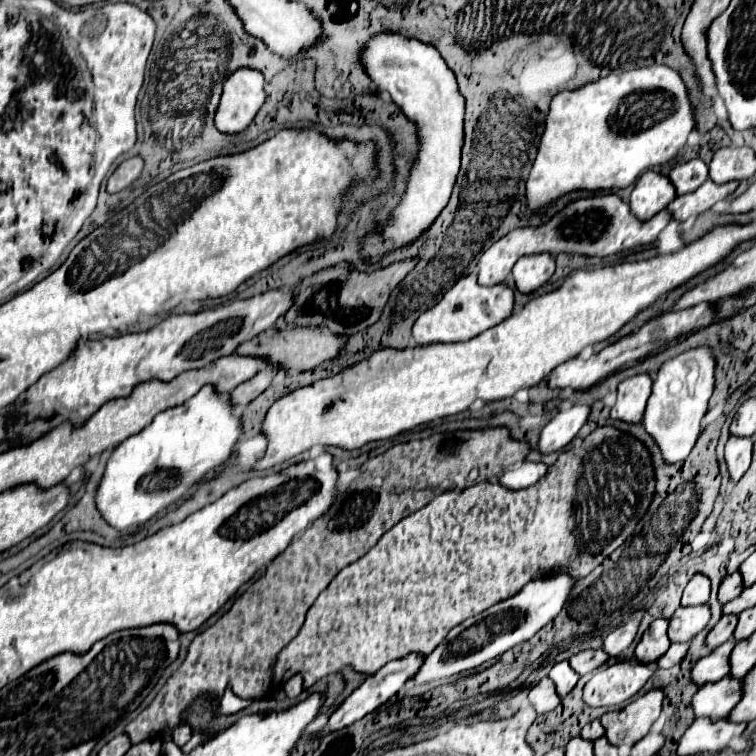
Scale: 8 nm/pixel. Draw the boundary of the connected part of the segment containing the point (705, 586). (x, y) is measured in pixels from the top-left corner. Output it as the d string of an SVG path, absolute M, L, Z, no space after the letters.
M697 573L697 575L687 583L687 587L685 587L685 591L683 591L681 605L701 605L701 603L707 603L709 591L711 591L711 581L709 581L709 577Z

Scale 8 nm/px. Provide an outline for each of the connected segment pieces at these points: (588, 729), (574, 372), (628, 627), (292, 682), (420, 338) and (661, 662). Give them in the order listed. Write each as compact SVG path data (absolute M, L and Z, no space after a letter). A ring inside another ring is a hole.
M599 719L587 723L587 725L583 727L583 731L581 731L581 737L583 737L583 739L589 739L589 741L595 741L595 739L599 739L599 737L603 737L603 735L605 735L605 729L603 729L603 725L601 725Z
M745 294L737 297L729 297L722 300L717 309L711 307L708 303L699 303L699 307L691 307L691 309L683 309L683 311L671 311L671 313L663 313L663 315L657 315L653 319L649 319L639 331L635 333L629 333L621 339L617 339L615 343L609 343L605 349L601 349L599 353L593 353L589 359L569 359L565 361L563 365L559 365L549 377L549 387L575 387L575 389L589 389L591 385L595 385L599 379L611 375L613 371L621 369L625 363L629 361L637 361L637 359L643 359L647 353L653 353L657 351L659 347L667 345L669 341L681 337L681 335L687 335L695 329L703 329L707 325L711 325L717 317L723 319L727 315L732 315L737 312L740 306L744 303Z
M628 619L624 621L617 629L613 629L613 631L605 637L603 649L605 649L611 657L621 655L621 653L631 645L631 641L634 640L639 625L640 620L638 619Z
M297 673L297 675L293 675L285 685L283 685L283 689L285 689L285 693L287 693L287 697L297 697L301 691L303 691L303 677Z
M465 275L461 277L435 307L427 309L419 315L413 327L413 337L419 345L437 343L437 341L469 341L471 337L487 331L489 327L501 323L513 313L513 289L505 283L493 285L493 287L481 287L477 283L477 275Z
M673 643L673 645L667 649L667 653L657 659L657 665L663 667L663 669L667 669L667 667L679 663L679 661L685 657L687 649L689 649L689 643Z

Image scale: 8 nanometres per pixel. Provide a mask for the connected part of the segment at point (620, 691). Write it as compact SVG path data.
M637 663L629 669L611 665L595 673L583 687L583 701L589 707L611 707L625 703L635 695L645 681L651 677L651 669L643 663Z

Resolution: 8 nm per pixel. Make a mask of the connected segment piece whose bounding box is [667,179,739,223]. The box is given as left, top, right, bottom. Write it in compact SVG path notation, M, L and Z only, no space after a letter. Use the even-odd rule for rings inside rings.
M707 179L697 191L687 193L687 195L677 197L675 201L671 201L667 205L667 211L671 211L675 221L683 223L687 219L699 217L701 213L711 209L717 201L729 197L737 189L737 185L739 185L739 181L729 181L725 185L717 185L711 179Z

